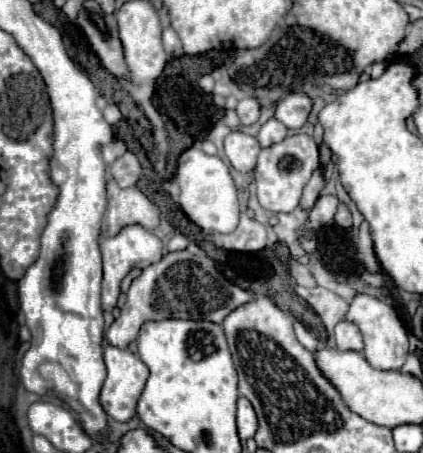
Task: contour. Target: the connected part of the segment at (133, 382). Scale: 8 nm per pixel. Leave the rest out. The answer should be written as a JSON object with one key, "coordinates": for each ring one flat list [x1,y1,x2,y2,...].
{"coordinates":[[107,347,105,349,107,379,101,389,101,405,105,413,115,421,129,421,135,415,137,399,149,377,145,363,129,349]]}

